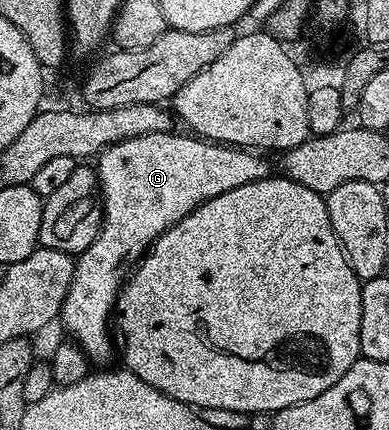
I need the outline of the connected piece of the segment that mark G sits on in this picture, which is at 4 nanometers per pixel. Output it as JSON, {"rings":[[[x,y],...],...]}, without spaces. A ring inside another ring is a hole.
{"rings":[[[174,130],[163,134],[143,134],[139,138],[127,138],[106,148],[96,157],[99,200],[103,205],[101,228],[97,232],[95,242],[91,242],[91,246],[87,246],[87,250],[83,250],[76,257],[71,286],[67,290],[67,298],[63,302],[59,317],[59,324],[69,331],[68,339],[82,348],[94,365],[104,365],[101,363],[112,352],[114,355],[111,317],[115,312],[117,296],[121,293],[125,281],[129,279],[129,273],[137,267],[137,261],[148,252],[149,247],[167,229],[175,226],[175,222],[187,218],[187,214],[191,214],[191,210],[195,210],[203,202],[219,198],[219,194],[227,194],[227,190],[235,190],[235,186],[266,180],[271,174],[271,168],[261,157],[264,155],[260,151],[218,144],[192,134],[180,136],[179,132]]]}

